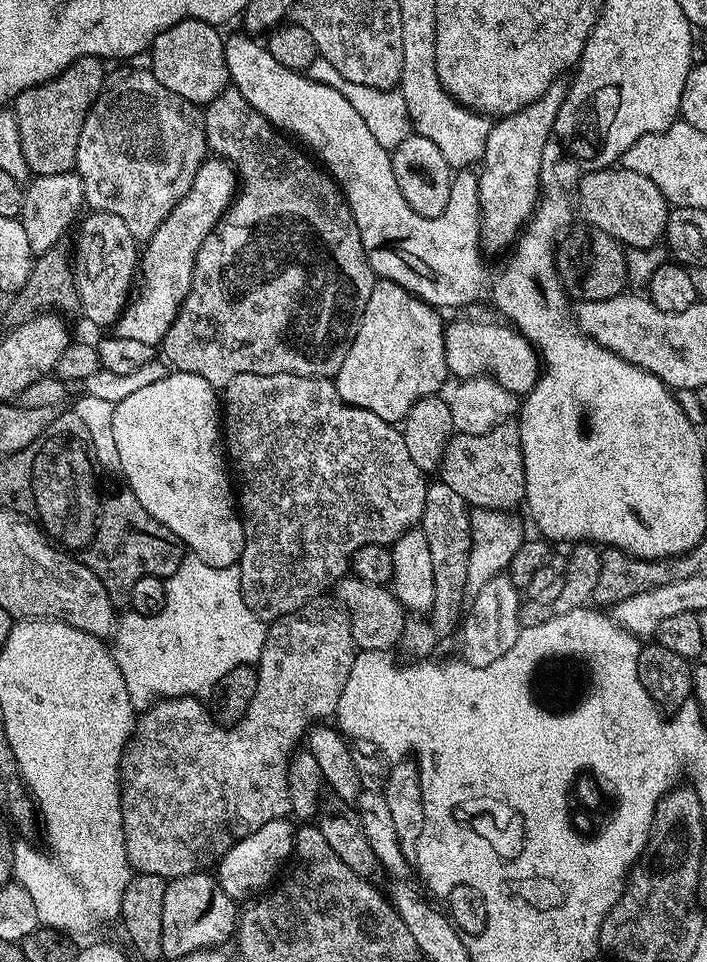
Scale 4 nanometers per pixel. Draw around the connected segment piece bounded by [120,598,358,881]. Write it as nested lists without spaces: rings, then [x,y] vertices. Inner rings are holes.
[[[317,598],[304,604],[298,610],[287,612],[285,616],[280,616],[277,620],[271,621],[266,632],[264,649],[258,661],[258,671],[256,673],[258,690],[254,690],[254,698],[250,702],[246,714],[235,724],[221,726],[214,719],[210,708],[203,704],[205,701],[195,696],[174,696],[157,700],[151,708],[145,708],[139,713],[138,723],[128,740],[127,746],[124,748],[124,756],[120,760],[120,813],[124,823],[124,841],[126,842],[128,862],[137,873],[158,874],[163,876],[165,881],[169,881],[175,880],[178,876],[211,869],[219,864],[222,857],[242,838],[254,834],[254,830],[266,826],[266,822],[285,819],[292,812],[292,799],[290,798],[290,786],[288,785],[288,765],[297,751],[298,745],[296,743],[299,740],[301,743],[305,739],[310,722],[323,721],[335,713],[338,702],[342,698],[342,686],[346,686],[346,678],[350,678],[350,666],[354,666],[354,658],[358,651],[355,642],[352,640],[352,627],[350,626],[347,610],[331,599],[329,599],[330,601],[324,599],[328,598]]]

